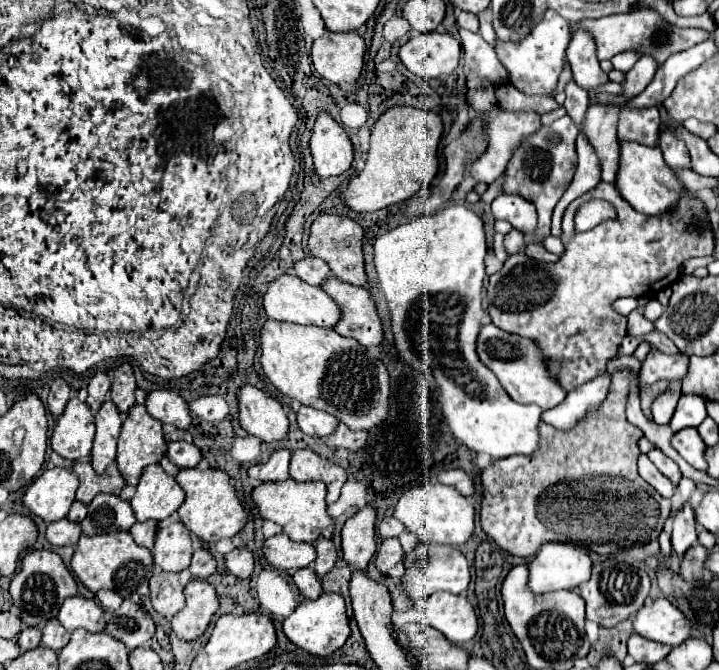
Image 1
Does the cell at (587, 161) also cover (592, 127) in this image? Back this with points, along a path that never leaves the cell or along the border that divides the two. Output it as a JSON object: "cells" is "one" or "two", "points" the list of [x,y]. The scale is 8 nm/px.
{"cells":"two","points":[[579,132],[582,132],[586,136],[586,139],[590,142],[590,145],[594,148],[595,154],[598,156],[601,169],[601,182]]}

